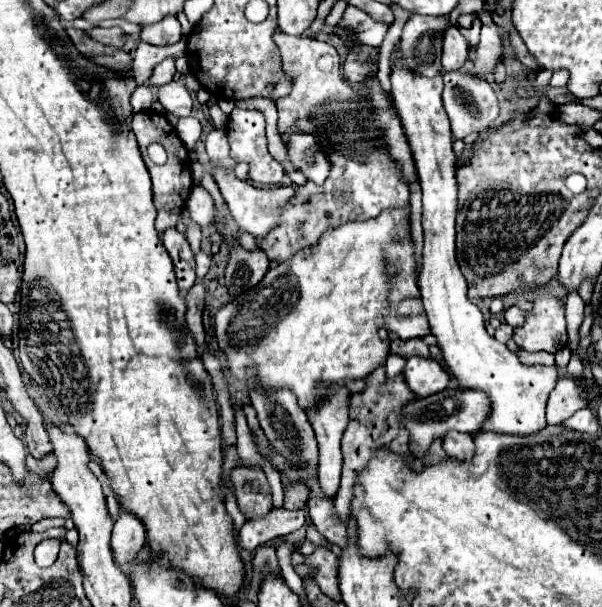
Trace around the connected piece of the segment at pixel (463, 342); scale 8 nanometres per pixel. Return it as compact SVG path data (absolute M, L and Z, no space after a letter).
M400 52L396 68L390 76L392 96L402 118L402 128L408 138L414 164L422 186L422 228L424 250L422 268L418 274L418 286L422 292L424 310L438 338L444 360L454 378L472 390L482 390L492 398L492 412L484 424L484 432L496 434L534 434L546 426L546 400L558 380L556 366L524 366L518 356L498 342L484 328L484 316L476 304L466 296L466 278L462 276L456 252L454 252L454 222L456 222L456 156L452 150L452 132L446 110L442 106L442 76L426 80L416 76L400 64Z

